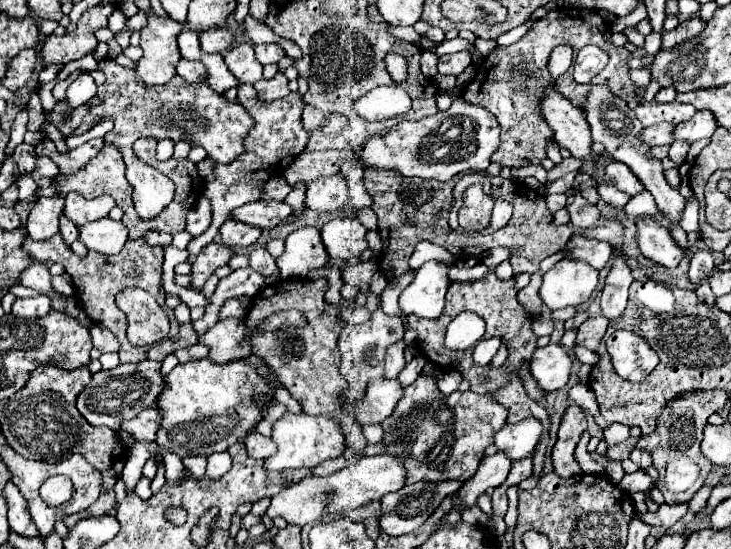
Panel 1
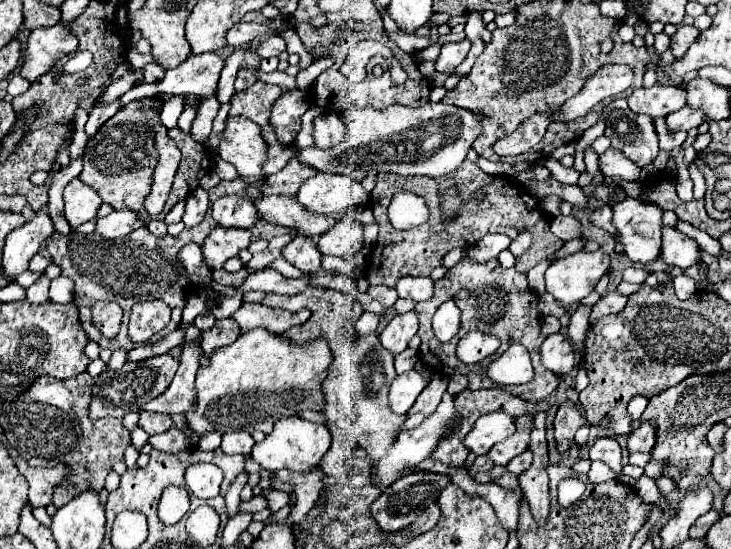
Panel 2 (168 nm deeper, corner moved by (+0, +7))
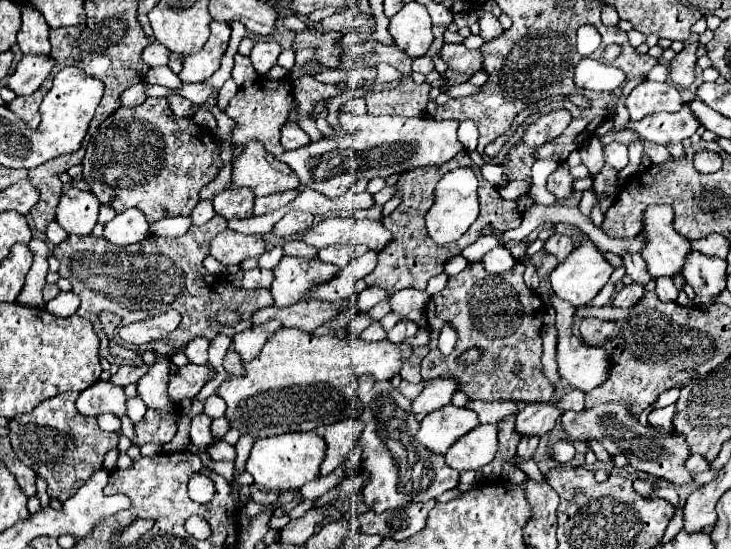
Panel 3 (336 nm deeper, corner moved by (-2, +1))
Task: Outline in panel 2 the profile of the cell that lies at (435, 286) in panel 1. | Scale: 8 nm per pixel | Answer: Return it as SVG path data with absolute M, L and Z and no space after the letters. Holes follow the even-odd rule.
M402 277L396 283L396 291L402 299L414 301L428 301L434 295L434 281L432 277Z

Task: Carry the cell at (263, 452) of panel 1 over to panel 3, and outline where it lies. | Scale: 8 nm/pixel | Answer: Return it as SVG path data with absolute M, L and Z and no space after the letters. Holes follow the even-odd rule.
M216 441L214 445L208 447L208 455L214 461L234 461L236 459L236 449L234 449L234 445L230 445L226 441Z

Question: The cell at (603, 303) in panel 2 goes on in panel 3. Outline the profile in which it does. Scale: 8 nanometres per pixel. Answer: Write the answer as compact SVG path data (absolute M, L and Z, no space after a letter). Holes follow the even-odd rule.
M630 283L630 285L622 287L622 289L614 295L612 305L614 305L614 307L622 307L622 309L632 307L634 303L638 303L638 301L640 301L640 297L642 297L642 295L644 295L644 287L642 287L642 285L638 285L638 283Z

